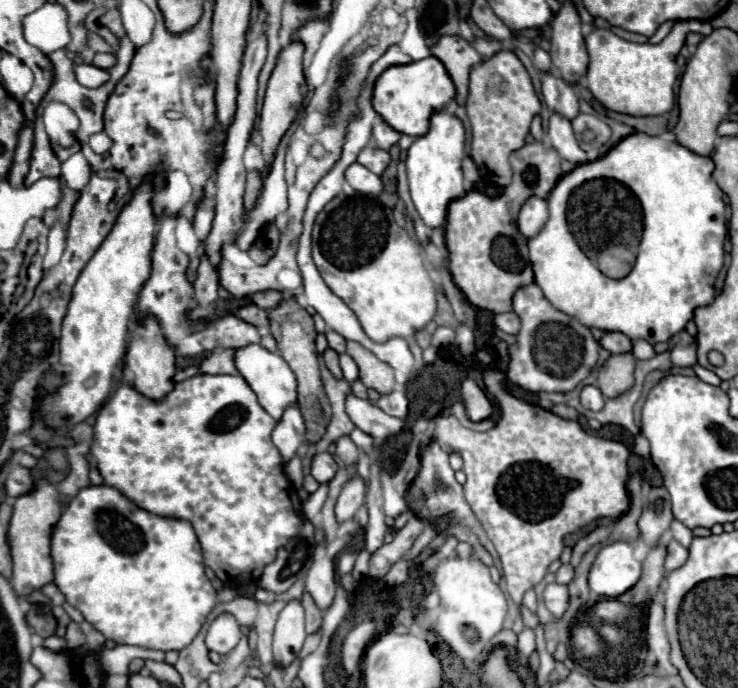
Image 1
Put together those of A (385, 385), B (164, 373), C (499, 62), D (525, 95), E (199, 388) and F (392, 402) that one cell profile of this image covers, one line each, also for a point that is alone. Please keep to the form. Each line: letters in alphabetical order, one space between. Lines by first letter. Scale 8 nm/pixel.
A
B
C D
E
F

